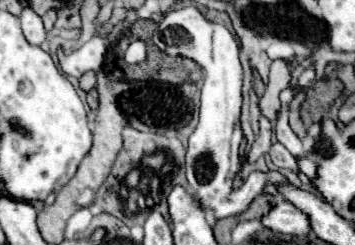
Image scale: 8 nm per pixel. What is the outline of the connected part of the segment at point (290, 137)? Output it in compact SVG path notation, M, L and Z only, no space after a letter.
M287 106L281 108L279 118L277 118L277 122L275 122L275 136L277 136L277 140L279 140L293 156L297 156L297 158L307 156L301 140L295 136L295 132L293 132L293 130L289 128L289 124L287 124Z

